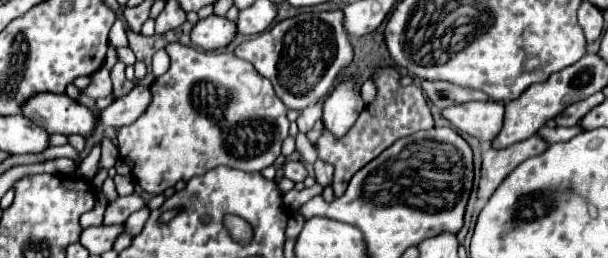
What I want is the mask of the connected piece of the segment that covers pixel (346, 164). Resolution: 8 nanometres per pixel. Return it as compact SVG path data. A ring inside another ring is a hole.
M394 66L378 68L370 78L376 84L376 98L370 104L366 104L366 108L360 114L360 118L356 120L356 124L342 138L336 138L326 128L322 130L322 136L318 138L318 156L334 166L331 184L334 189L334 198L340 198L340 192L346 190L350 178L360 168L364 168L368 162L372 162L376 156L380 156L396 140L410 136L418 130L430 130L434 126L434 118L432 118L432 112L428 108L422 88L400 86L400 72Z

